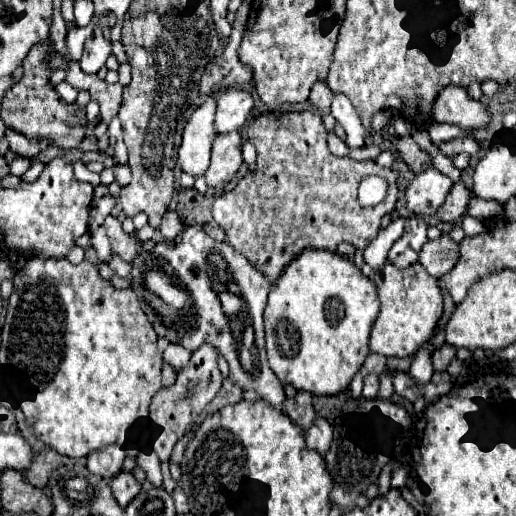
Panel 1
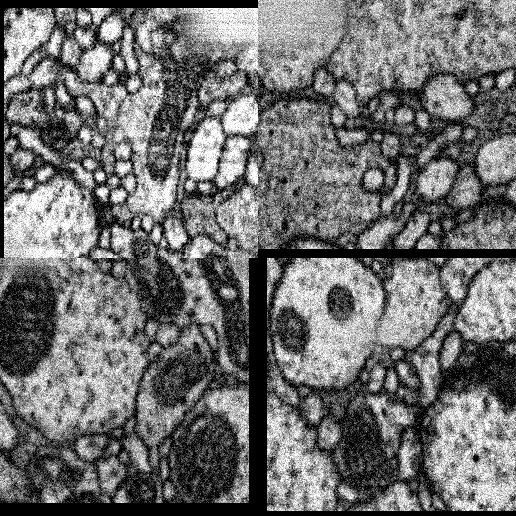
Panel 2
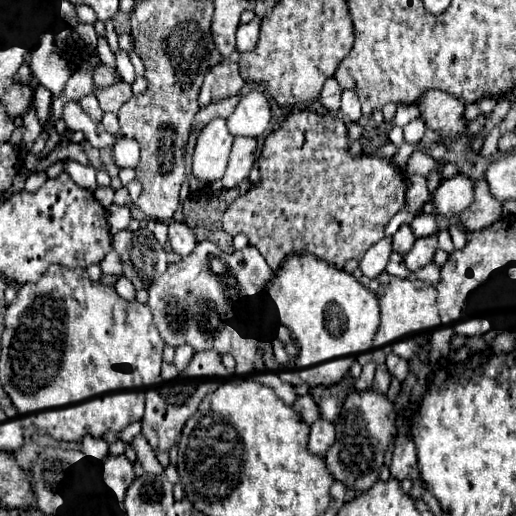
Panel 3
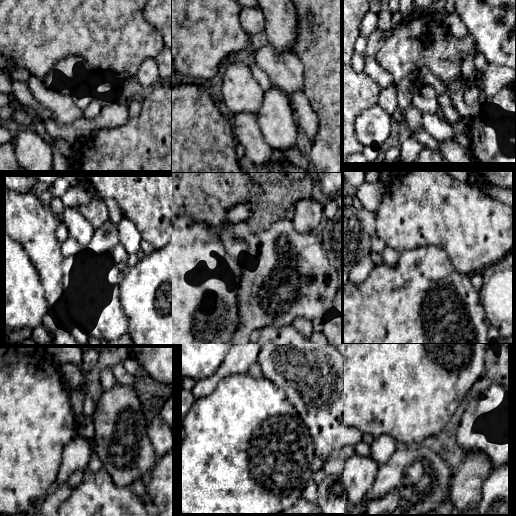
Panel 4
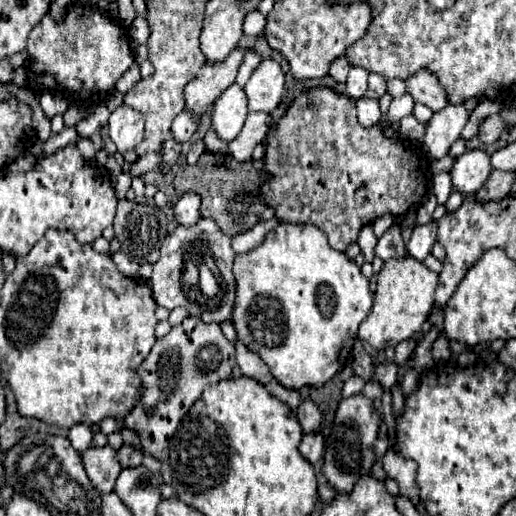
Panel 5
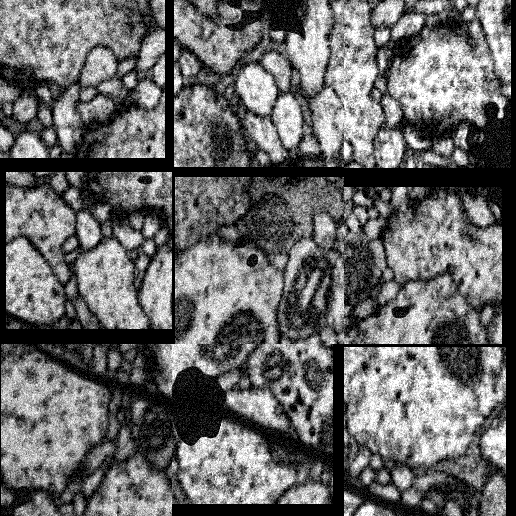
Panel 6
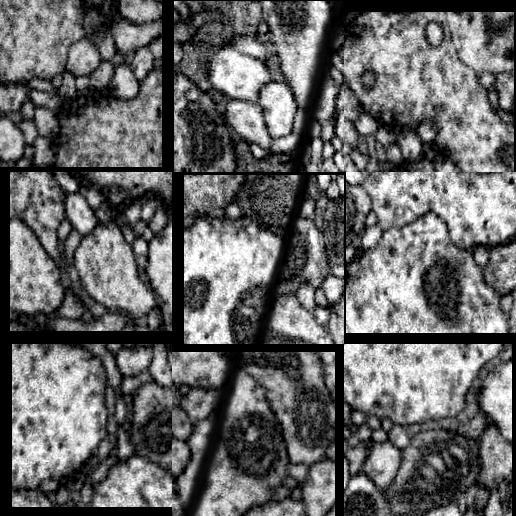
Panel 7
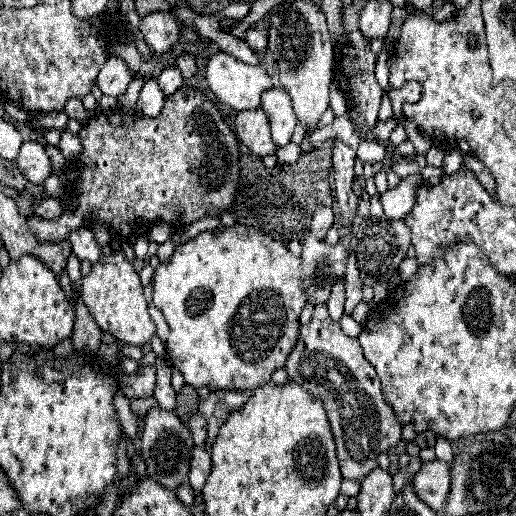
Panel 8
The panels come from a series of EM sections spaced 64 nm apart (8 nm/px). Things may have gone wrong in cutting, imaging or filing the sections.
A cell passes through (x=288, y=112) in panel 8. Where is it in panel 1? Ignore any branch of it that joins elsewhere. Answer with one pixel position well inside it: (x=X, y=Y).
(x=194, y=155)

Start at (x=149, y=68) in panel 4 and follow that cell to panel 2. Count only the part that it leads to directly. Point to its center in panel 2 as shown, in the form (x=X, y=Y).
(x=344, y=97)

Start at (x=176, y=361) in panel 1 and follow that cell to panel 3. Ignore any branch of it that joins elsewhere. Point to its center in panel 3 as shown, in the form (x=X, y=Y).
(x=183, y=357)

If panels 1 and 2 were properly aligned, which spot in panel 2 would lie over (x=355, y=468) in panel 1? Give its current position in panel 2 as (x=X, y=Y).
(x=364, y=463)

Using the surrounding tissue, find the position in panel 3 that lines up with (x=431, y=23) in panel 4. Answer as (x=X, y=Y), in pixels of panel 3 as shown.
(x=69, y=42)

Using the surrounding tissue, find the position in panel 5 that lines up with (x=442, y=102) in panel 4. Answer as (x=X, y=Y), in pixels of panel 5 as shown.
(x=59, y=97)

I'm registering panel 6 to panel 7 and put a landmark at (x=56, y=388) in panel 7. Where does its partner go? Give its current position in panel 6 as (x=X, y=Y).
(x=60, y=388)

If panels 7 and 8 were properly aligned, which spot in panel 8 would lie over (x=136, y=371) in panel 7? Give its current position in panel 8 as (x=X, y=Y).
(x=140, y=395)

